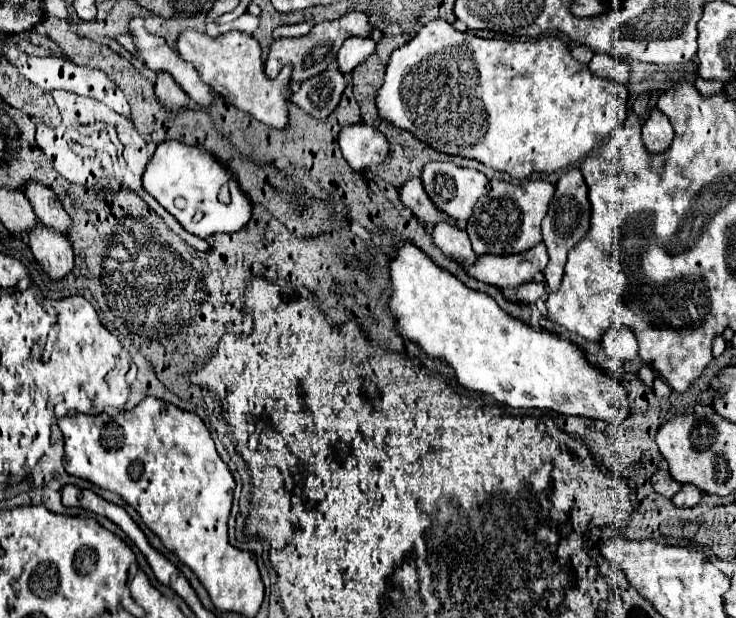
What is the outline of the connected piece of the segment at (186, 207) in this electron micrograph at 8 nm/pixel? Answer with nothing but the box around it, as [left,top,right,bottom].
[144,141,252,239]

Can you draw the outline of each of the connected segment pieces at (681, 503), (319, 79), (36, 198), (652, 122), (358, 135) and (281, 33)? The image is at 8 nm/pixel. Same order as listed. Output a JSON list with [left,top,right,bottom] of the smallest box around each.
[[672,485,702,507],[290,67,344,119],[24,181,72,233],[642,109,674,153],[338,123,388,171],[274,21,312,39]]

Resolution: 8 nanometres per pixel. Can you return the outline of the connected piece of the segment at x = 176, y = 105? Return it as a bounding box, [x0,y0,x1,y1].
[156,73,190,113]

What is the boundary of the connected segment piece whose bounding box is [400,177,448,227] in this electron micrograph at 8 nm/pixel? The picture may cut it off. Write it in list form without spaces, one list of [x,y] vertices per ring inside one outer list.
[[[412,177],[412,179],[408,179],[408,183],[404,183],[404,187],[400,187],[400,201],[426,227],[434,227],[440,221],[448,221],[448,215],[444,211],[436,209],[434,203],[428,199],[420,177]]]

